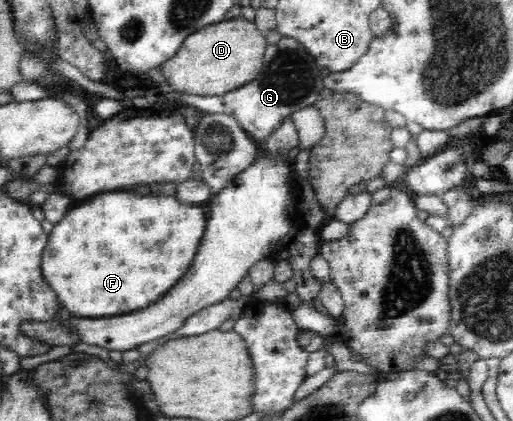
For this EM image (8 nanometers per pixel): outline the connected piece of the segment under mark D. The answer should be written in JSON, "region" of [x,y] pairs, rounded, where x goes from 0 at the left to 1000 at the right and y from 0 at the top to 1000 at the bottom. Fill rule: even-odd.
{"region":[[[464,38],[407,57],[365,86],[341,133],[312,152],[310,166],[327,200],[349,219],[380,219],[380,228],[427,228],[450,219],[450,209],[470,209],[481,200],[481,190],[493,190],[509,171],[522,107],[519,86],[497,55]]]}

